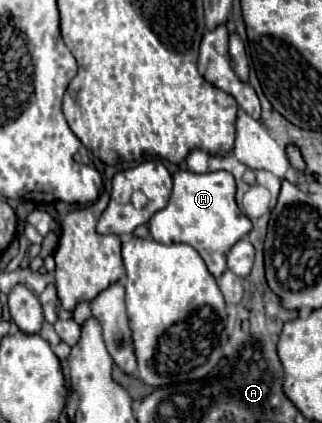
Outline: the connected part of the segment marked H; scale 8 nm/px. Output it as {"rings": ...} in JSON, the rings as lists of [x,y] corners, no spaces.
{"rings":[[[180,170],[174,174],[174,190],[166,208],[158,210],[148,222],[150,234],[162,244],[190,244],[206,262],[210,274],[220,278],[226,272],[230,248],[252,230],[252,222],[236,206],[236,182],[230,172],[194,174]]]}

